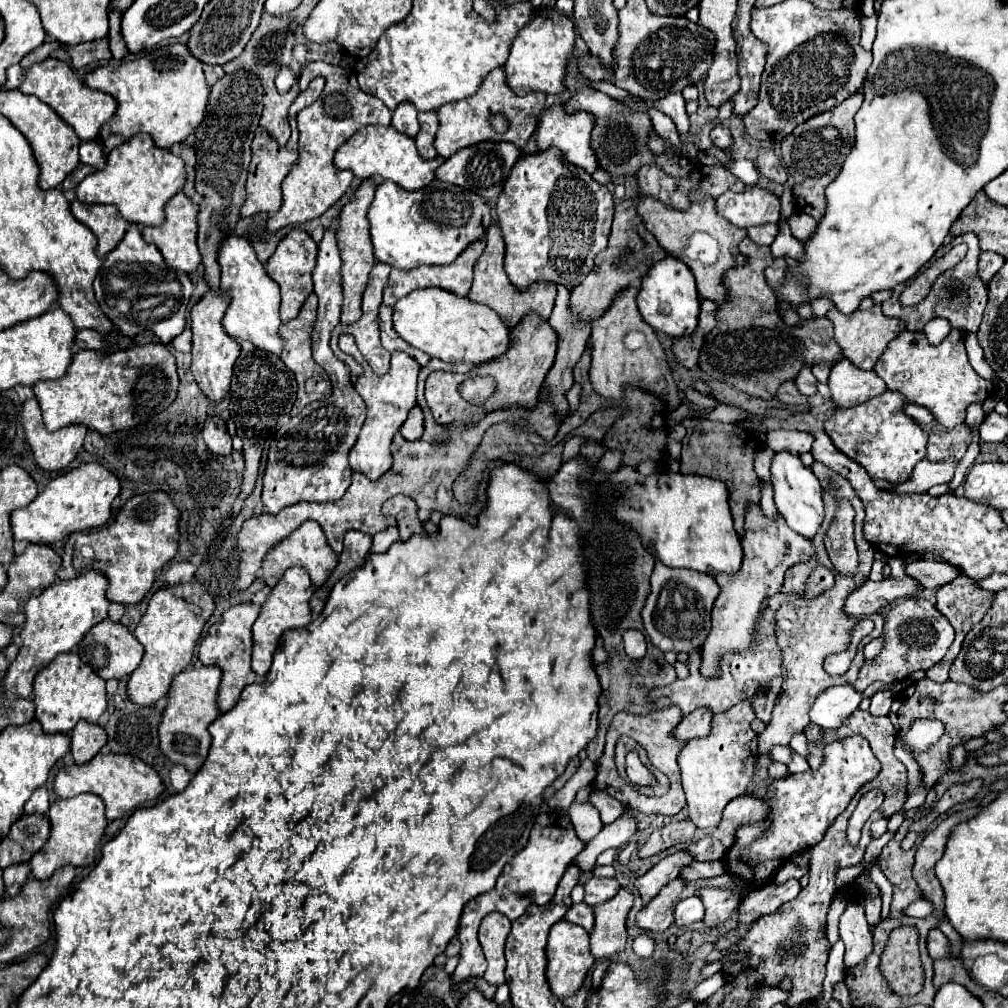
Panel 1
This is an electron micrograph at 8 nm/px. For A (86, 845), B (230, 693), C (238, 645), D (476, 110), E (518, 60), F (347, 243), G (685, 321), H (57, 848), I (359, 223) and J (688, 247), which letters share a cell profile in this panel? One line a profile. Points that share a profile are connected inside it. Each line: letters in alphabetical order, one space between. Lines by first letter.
A H
B C
D
E
F I
G
J

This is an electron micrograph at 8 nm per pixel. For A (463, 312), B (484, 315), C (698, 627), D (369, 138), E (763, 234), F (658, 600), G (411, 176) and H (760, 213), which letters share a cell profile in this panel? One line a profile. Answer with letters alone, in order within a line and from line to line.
A B
C F
D G
E
H

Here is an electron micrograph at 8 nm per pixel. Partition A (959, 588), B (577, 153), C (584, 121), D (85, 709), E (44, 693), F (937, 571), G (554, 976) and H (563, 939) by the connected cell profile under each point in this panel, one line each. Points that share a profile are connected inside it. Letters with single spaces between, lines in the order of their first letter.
A
B C
D E
F
G H

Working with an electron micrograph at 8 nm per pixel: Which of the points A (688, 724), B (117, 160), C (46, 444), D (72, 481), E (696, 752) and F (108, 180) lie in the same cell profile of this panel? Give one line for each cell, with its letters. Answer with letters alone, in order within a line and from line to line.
A
B F
C
D
E

